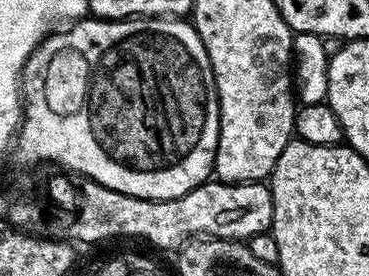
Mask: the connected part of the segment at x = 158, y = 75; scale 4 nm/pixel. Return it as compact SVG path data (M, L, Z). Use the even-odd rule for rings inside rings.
M87 16L75 21L69 28L47 34L41 44L30 53L30 58L26 61L26 66L20 75L20 89L22 121L16 135L16 150L18 146L18 158L22 162L55 162L58 165L55 167L82 174L94 182L99 182L104 188L112 188L121 194L148 200L179 198L192 188L201 186L211 177L220 128L218 93L214 83L212 64L208 60L208 52L204 52L204 44L194 31L193 25L181 17L103 20Z

